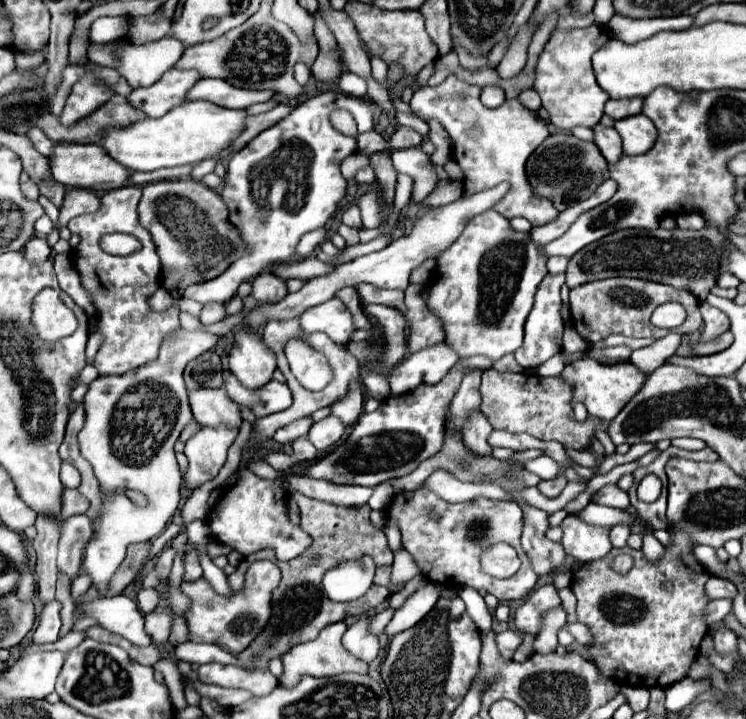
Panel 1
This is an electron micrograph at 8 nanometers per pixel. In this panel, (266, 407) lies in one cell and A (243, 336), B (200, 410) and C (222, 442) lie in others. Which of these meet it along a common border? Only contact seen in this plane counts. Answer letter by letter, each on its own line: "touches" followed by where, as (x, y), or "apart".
A: touches (247, 386)
B: touches (230, 398)
C: apart

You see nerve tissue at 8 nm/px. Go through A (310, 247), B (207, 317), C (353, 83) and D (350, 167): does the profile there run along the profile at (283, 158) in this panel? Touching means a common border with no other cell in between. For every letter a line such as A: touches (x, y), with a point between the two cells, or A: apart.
A: touches (305, 234)
B: touches (215, 302)
C: touches (351, 95)
D: touches (340, 170)

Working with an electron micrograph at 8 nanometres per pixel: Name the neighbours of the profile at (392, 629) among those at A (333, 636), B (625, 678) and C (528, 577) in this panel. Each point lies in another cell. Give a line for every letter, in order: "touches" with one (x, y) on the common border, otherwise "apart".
A: apart
B: apart
C: touches (435, 582)

